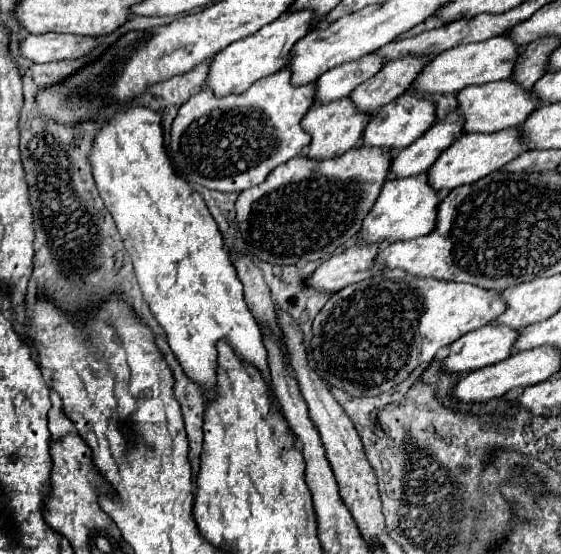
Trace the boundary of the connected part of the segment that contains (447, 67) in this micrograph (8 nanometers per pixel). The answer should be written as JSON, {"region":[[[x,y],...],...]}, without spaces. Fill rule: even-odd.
{"region":[[[493,36],[483,42],[455,46],[451,50],[437,54],[431,60],[431,66],[425,66],[425,70],[415,78],[413,86],[421,94],[455,94],[467,86],[505,80],[505,78],[511,78],[513,68],[519,60],[519,54],[521,54],[521,48],[515,42],[511,42],[509,36]]]}

